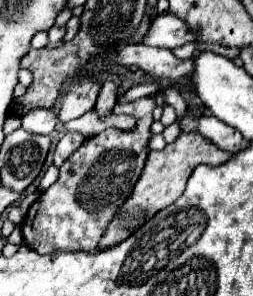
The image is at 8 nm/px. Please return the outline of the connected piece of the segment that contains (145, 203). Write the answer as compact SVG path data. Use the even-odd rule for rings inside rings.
M180 133L180 137L174 143L166 145L162 151L150 151L140 179L136 181L130 197L124 201L124 205L108 223L108 229L104 231L104 237L100 239L96 249L110 249L122 243L124 239L128 239L128 235L132 235L138 227L142 227L148 219L152 219L160 209L172 205L184 193L184 185L198 165L204 163L216 167L220 163L226 163L230 157L232 153L218 149L200 133Z

